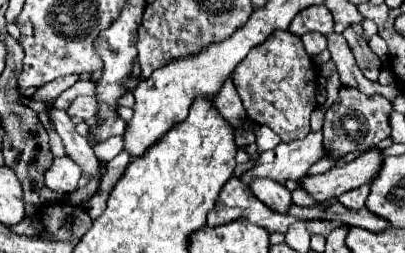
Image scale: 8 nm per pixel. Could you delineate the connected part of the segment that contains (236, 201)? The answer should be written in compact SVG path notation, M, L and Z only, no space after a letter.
M232 177L220 191L220 199L216 201L216 207L208 213L208 227L216 225L226 225L232 223L234 219L250 219L252 223L264 227L266 231L280 231L286 233L288 227L296 221L288 213L288 217L282 217L280 213L276 215L272 209L262 205L258 197L246 189L246 185L240 185L236 177Z

